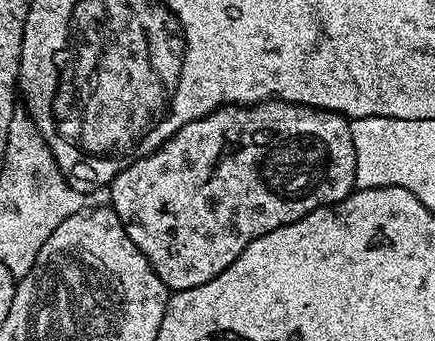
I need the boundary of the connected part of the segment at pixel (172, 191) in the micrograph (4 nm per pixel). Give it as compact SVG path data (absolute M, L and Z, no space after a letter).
M263 100L260 104L251 106L241 106L239 104L226 104L222 108L215 108L210 114L182 126L182 130L175 132L170 139L165 142L158 150L154 150L149 156L144 156L140 160L134 161L126 170L122 170L112 179L110 191L112 191L112 200L110 207L118 214L126 234L130 234L130 242L146 254L150 266L162 278L164 285L172 292L181 292L190 290L194 286L202 286L202 282L210 282L254 238L262 238L262 234L270 234L270 230L278 230L278 226L286 226L298 222L306 214L318 210L327 204L337 204L342 202L356 188L356 159L354 158L354 134L352 126L347 116L339 116L336 112L322 110L321 108L311 108L301 104L291 104L285 100Z

